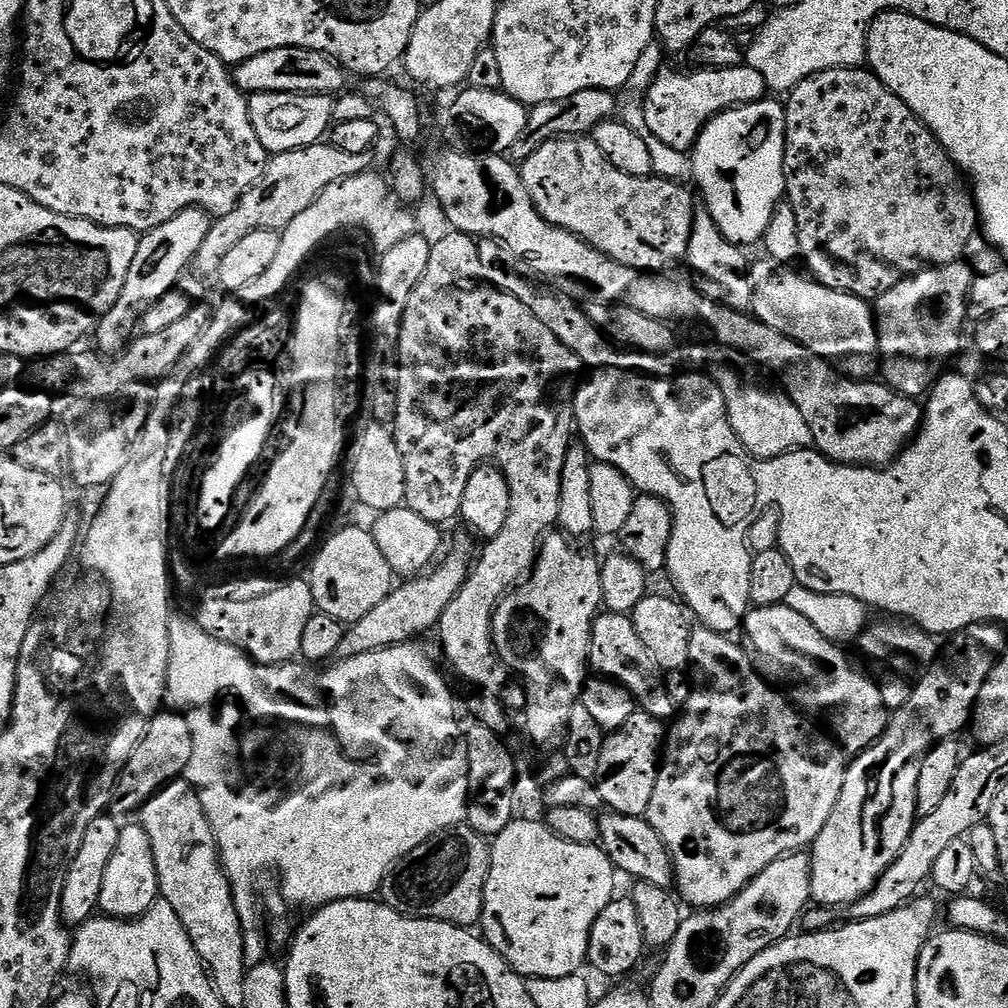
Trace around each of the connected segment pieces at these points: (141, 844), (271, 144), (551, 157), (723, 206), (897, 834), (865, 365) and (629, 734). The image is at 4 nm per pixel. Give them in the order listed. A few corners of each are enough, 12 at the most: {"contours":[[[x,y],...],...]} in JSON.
{"contours":[[[123,825],[102,877],[99,911],[146,914],[160,896],[150,834]],[[257,92],[254,134],[269,154],[329,135],[332,96]],[[587,135],[519,165],[538,214],[664,274],[687,257],[683,183],[622,174]],[[785,105],[719,112],[690,153],[722,234],[759,245],[786,196]],[[972,624],[849,763],[810,846],[839,909],[900,856],[922,758],[969,727],[1005,651]],[[771,258],[751,307],[823,360],[867,377],[873,305]],[[639,710],[607,733],[594,781],[603,807],[644,816],[665,721]]]}

